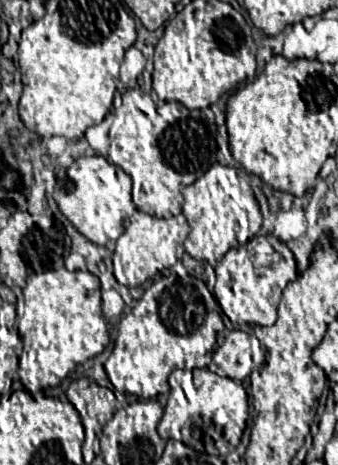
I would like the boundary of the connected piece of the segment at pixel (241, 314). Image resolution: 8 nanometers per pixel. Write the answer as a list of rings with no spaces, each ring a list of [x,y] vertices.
[[[271,234],[267,236],[273,250],[279,254],[279,260],[271,266],[253,266],[253,256],[247,246],[229,250],[219,266],[214,268],[210,264],[204,265],[204,281],[207,288],[219,300],[222,313],[235,324],[259,324],[259,326],[273,326],[278,317],[281,292],[287,282],[297,278],[297,264],[291,250]]]

